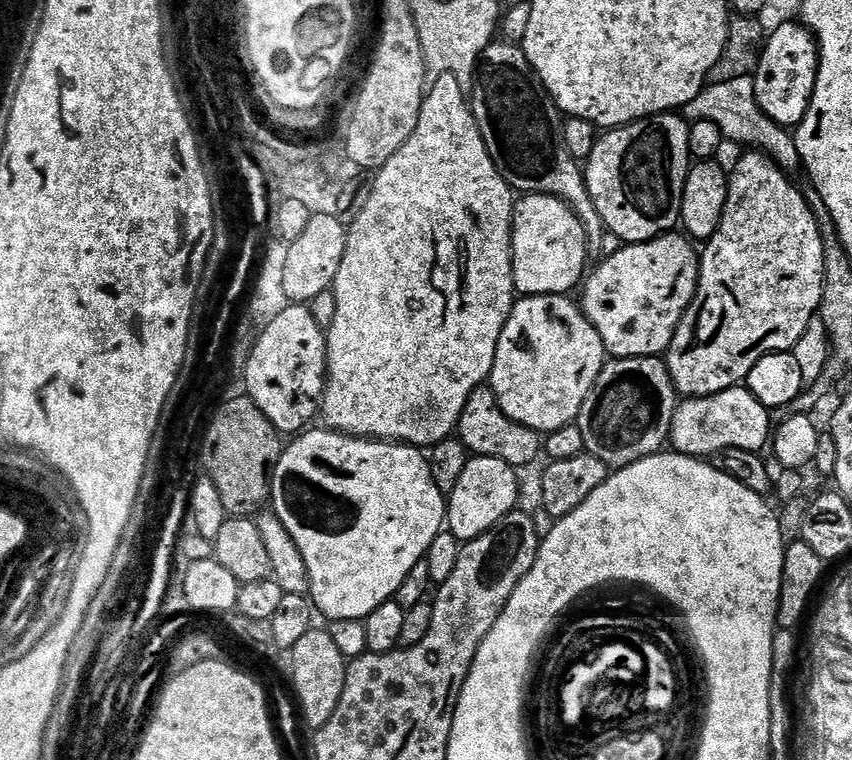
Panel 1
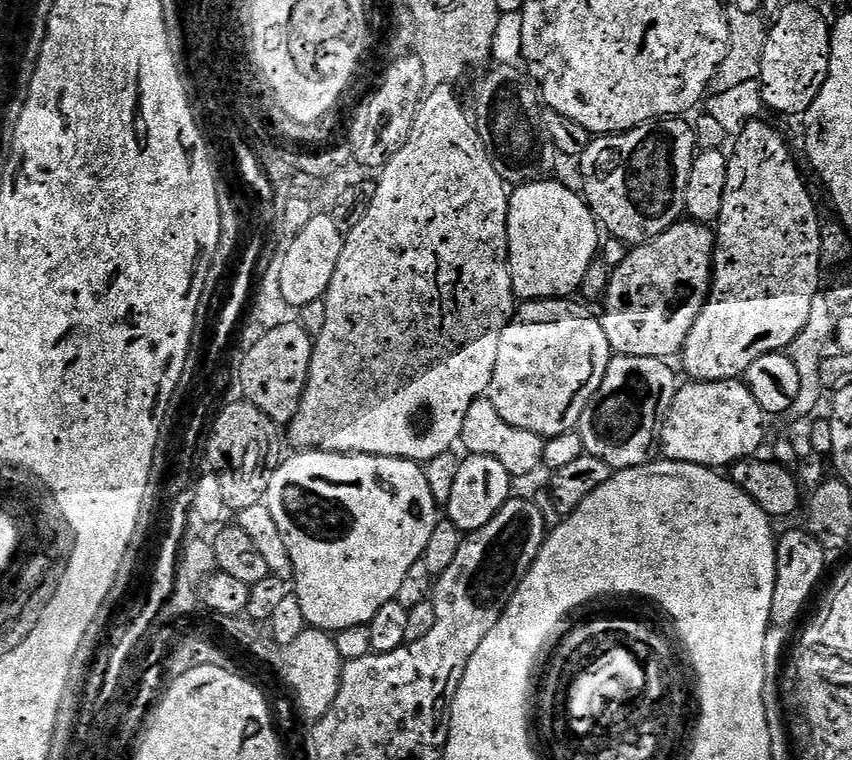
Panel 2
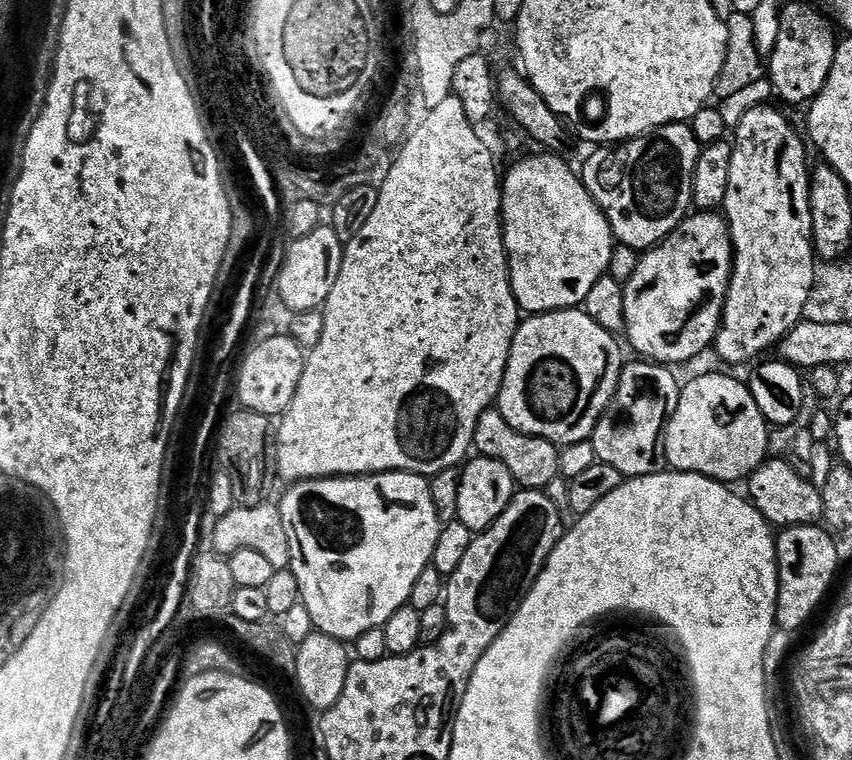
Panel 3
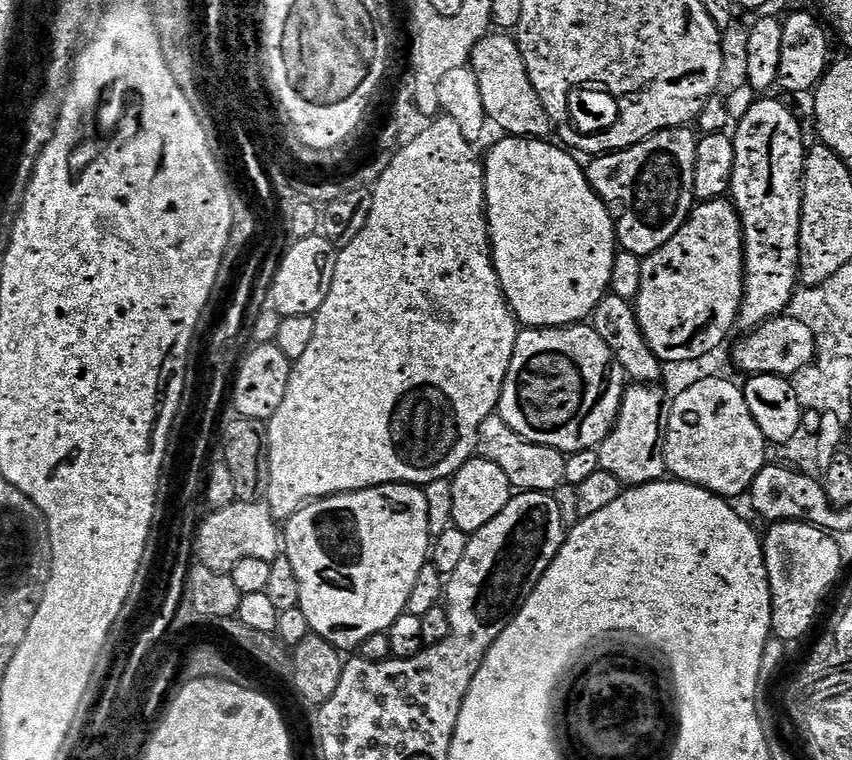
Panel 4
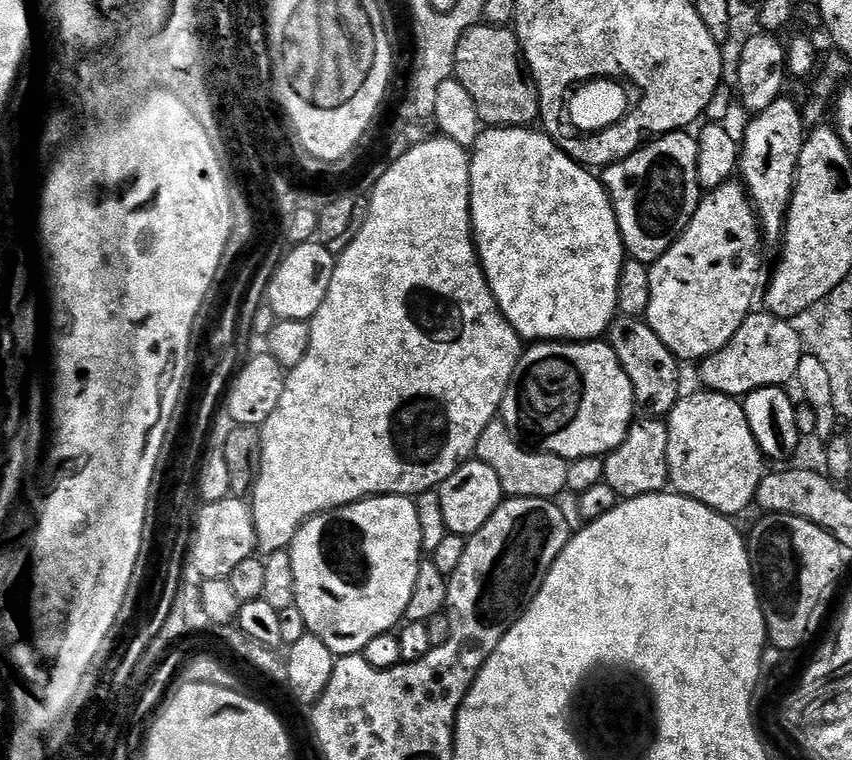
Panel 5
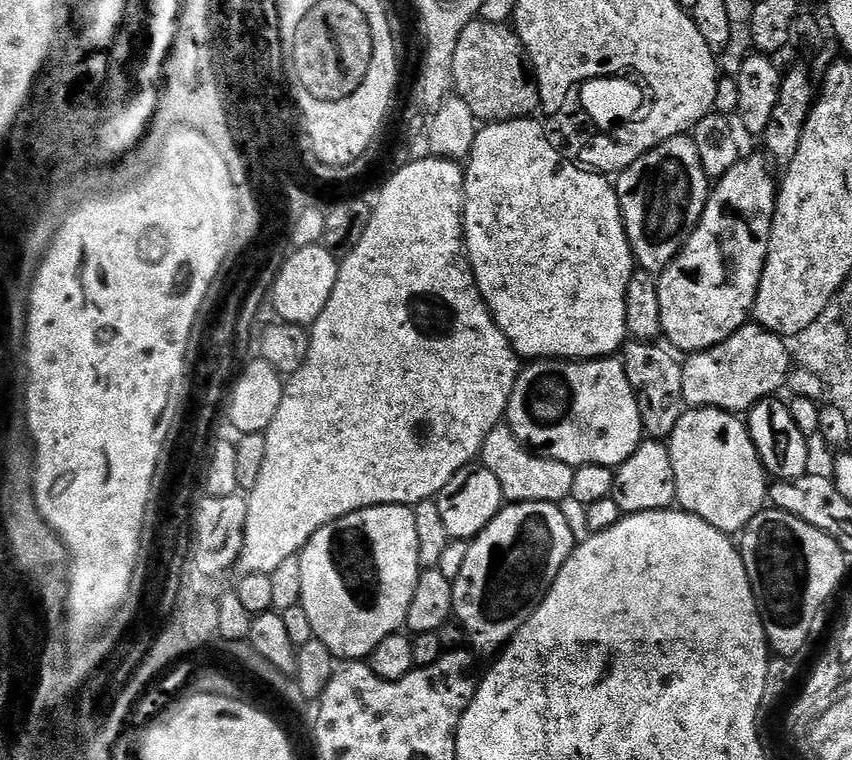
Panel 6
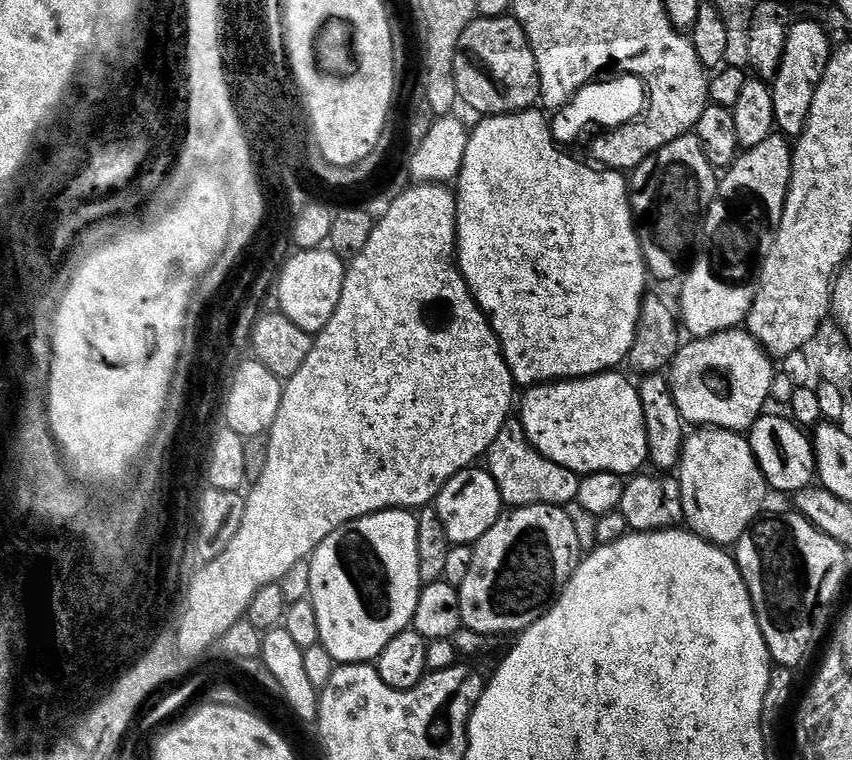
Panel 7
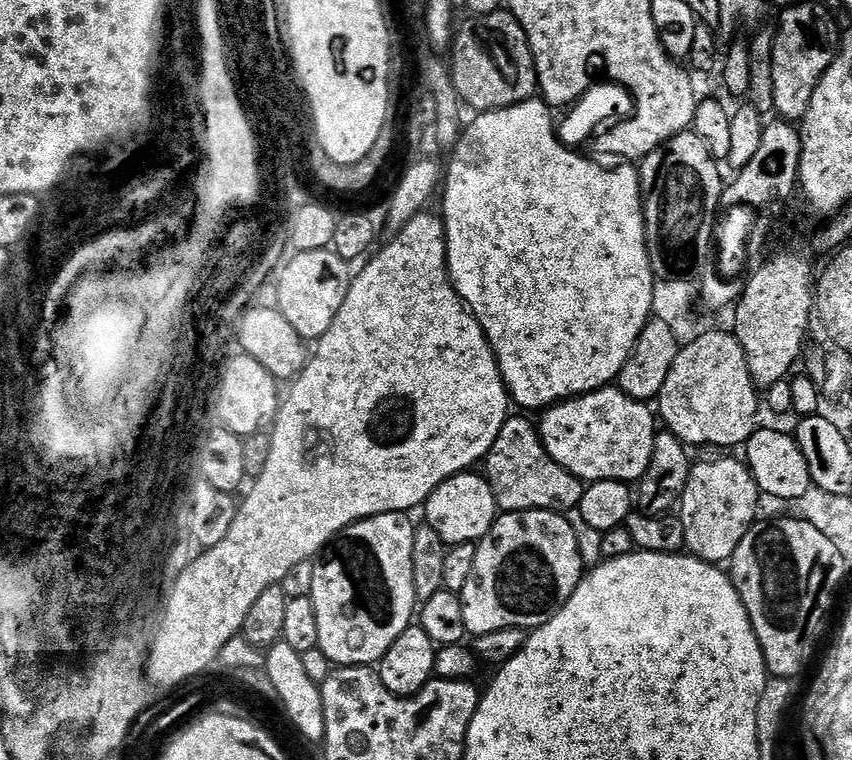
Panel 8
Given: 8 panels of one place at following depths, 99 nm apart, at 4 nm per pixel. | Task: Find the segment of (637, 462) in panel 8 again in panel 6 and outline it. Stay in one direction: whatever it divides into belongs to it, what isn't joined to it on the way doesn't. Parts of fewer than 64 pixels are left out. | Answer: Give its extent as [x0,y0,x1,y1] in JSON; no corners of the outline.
[506,358,645,470]

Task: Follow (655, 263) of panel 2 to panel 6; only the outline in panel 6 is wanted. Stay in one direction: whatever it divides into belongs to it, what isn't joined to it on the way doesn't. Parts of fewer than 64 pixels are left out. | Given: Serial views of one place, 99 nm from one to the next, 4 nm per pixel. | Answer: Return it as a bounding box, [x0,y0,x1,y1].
[656,155,778,354]

